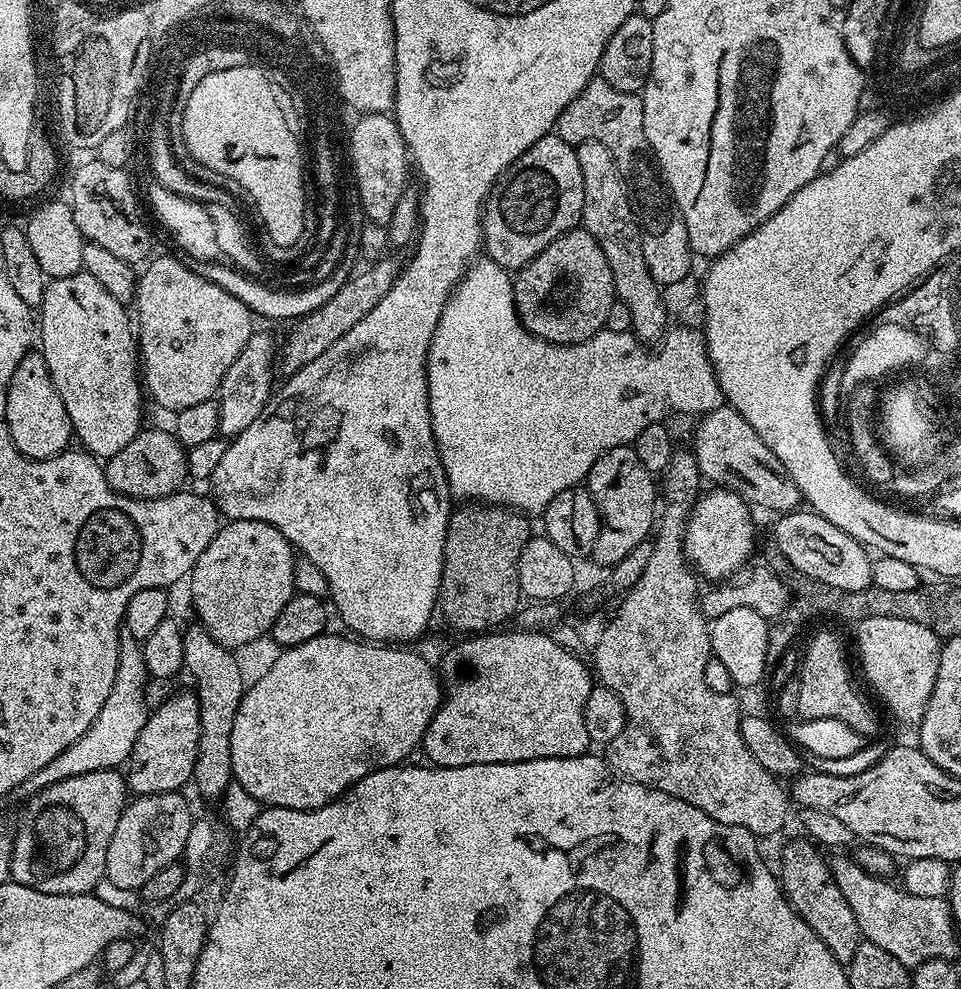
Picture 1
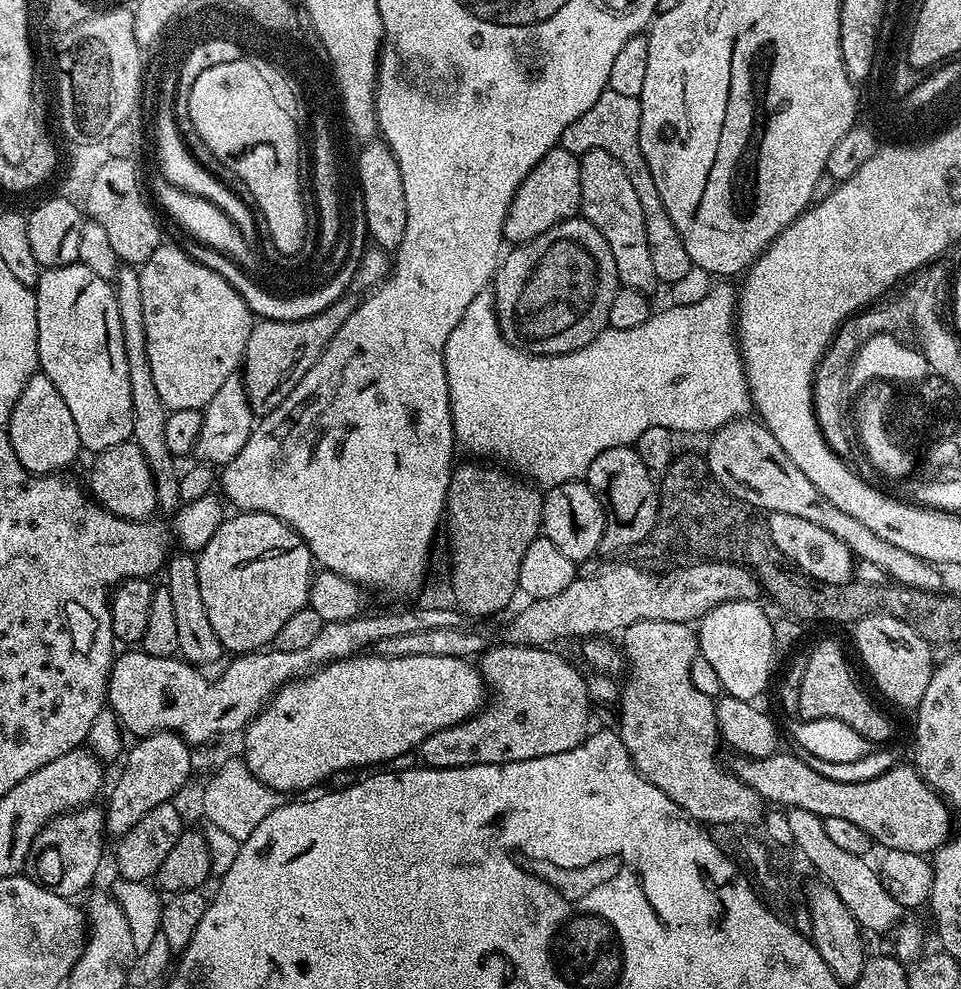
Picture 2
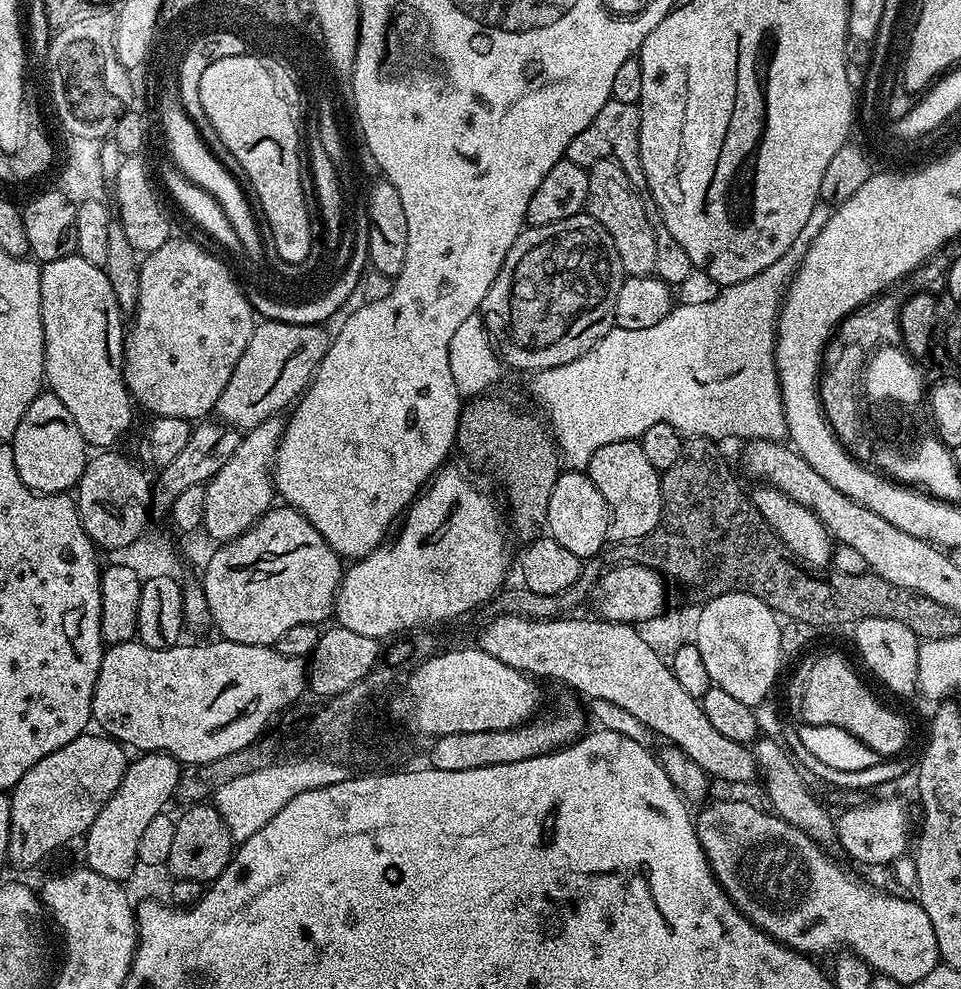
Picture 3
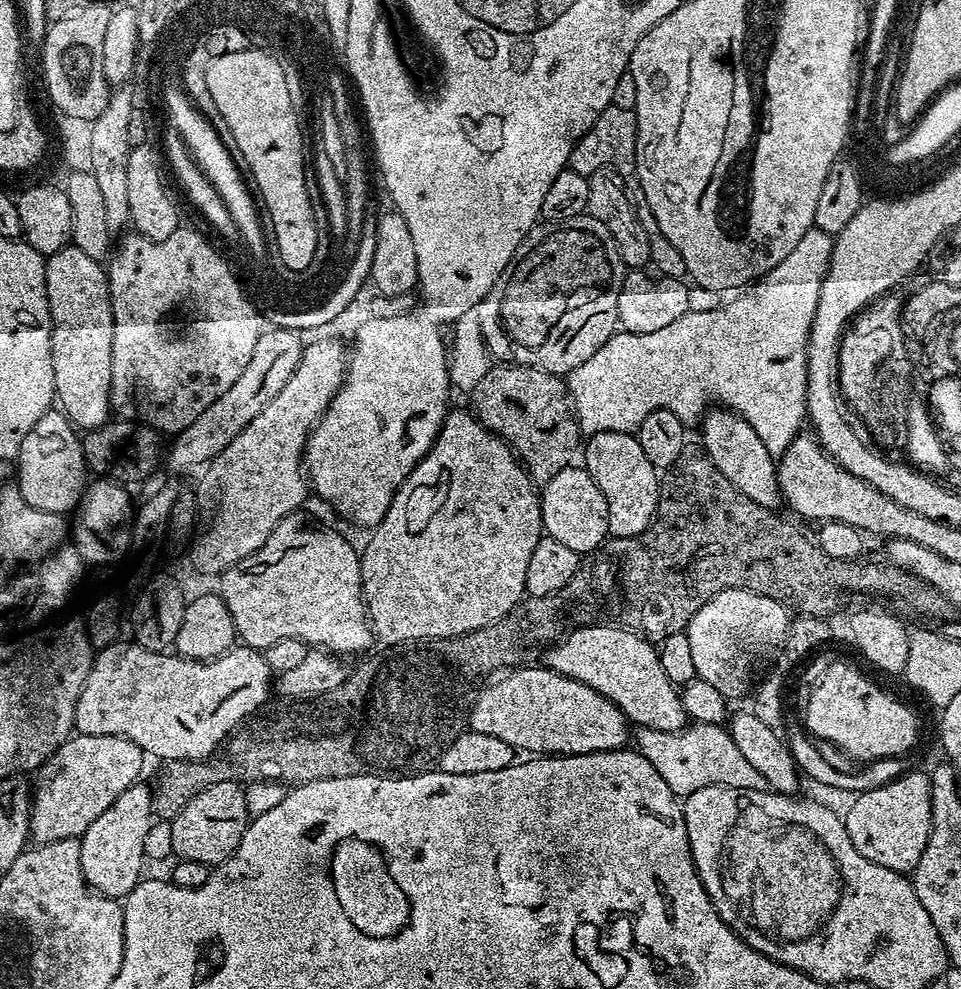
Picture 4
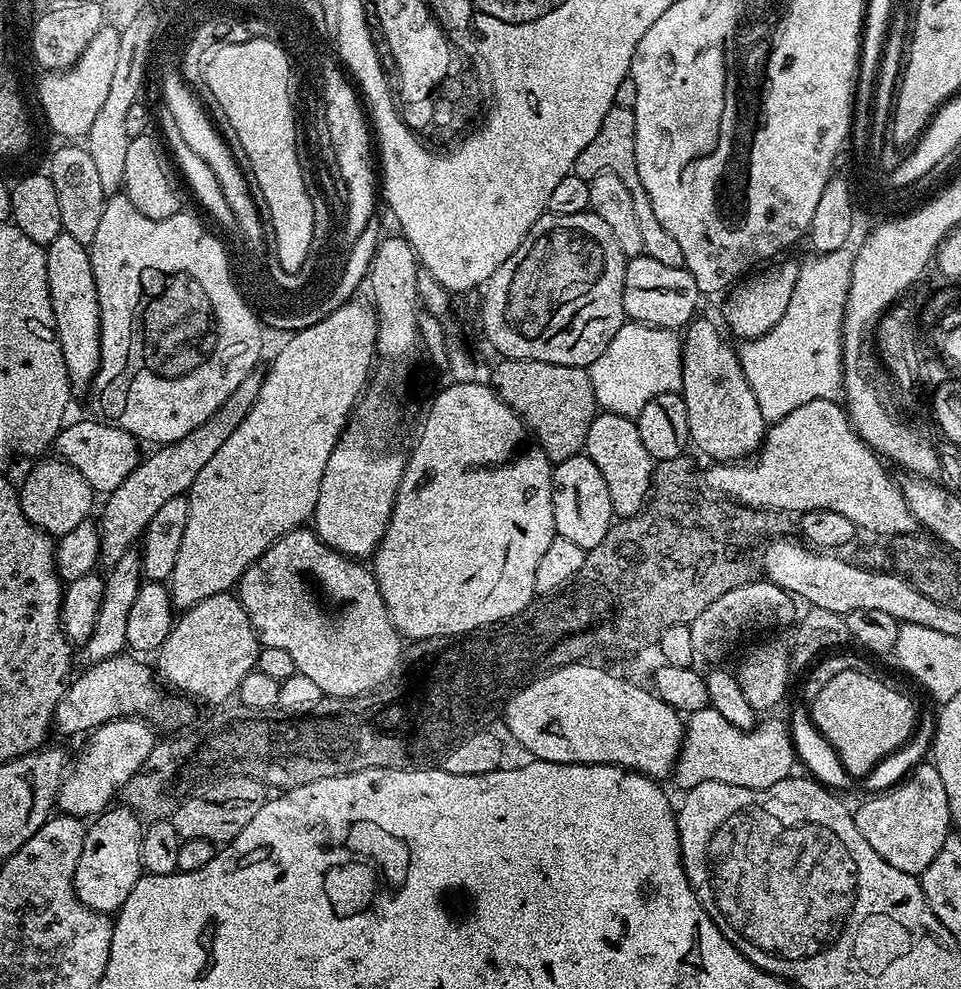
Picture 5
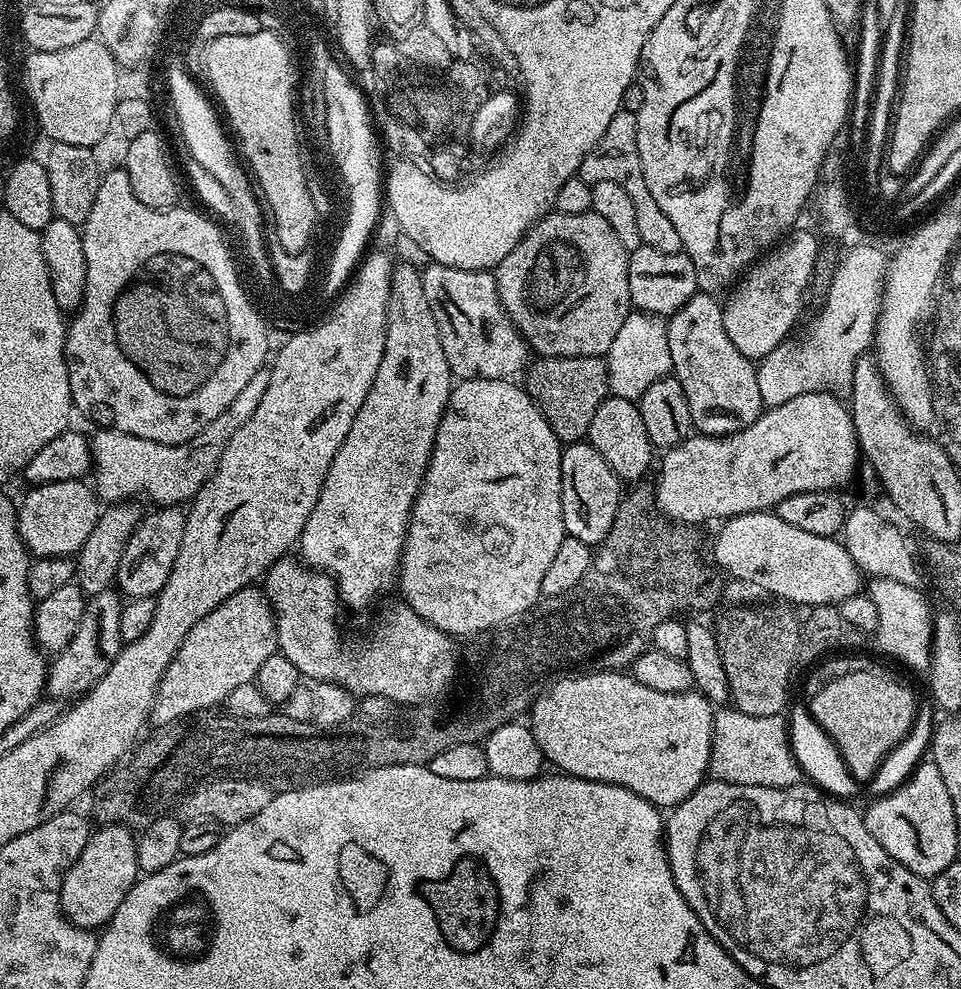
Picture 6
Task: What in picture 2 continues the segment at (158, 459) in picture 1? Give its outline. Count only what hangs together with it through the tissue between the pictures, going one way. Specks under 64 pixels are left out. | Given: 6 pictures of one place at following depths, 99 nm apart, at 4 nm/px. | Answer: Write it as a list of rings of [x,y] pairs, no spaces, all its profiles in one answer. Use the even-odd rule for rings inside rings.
[[[131,439],[123,440],[118,446],[110,446],[105,452],[99,453],[92,464],[92,473],[88,476],[87,491],[97,504],[104,507],[107,512],[121,516],[124,520],[148,520],[151,512],[157,511],[155,496],[155,480],[151,468],[147,464],[146,455]]]

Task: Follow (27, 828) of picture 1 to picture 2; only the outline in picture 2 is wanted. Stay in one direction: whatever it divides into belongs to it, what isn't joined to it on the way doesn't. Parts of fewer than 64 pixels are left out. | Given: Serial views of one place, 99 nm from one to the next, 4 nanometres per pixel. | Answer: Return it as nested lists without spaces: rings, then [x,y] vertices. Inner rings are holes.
[[[96,807],[73,808],[71,812],[53,816],[40,831],[38,838],[34,838],[30,857],[31,871],[38,883],[54,894],[76,898],[79,892],[87,893],[93,887],[92,879],[100,868],[100,859],[104,856],[104,840],[106,841],[105,809]]]

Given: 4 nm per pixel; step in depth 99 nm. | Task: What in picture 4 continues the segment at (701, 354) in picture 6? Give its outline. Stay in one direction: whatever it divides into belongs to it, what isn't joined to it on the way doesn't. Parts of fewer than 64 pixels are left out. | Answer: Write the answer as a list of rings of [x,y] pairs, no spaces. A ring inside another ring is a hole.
[[[716,406],[703,417],[704,424],[704,441],[702,447],[708,453],[709,458],[718,466],[750,502],[758,502],[758,506],[776,510],[781,507],[782,497],[780,494],[780,483],[776,477],[778,467],[777,461],[766,450],[766,445],[762,443],[762,438],[758,438],[758,430],[750,426],[736,412],[729,412],[723,406]]]

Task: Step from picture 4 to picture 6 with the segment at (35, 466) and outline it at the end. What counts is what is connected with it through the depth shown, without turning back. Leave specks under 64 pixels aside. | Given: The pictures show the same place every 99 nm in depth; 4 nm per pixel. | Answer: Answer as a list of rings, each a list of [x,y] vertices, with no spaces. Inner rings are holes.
[[[73,478],[66,482],[50,482],[37,484],[27,489],[24,501],[18,504],[18,523],[20,537],[24,540],[24,547],[36,558],[68,558],[79,552],[80,548],[90,538],[90,530],[94,530],[94,522],[98,522],[102,508],[98,497],[91,487],[84,485],[85,481]]]

